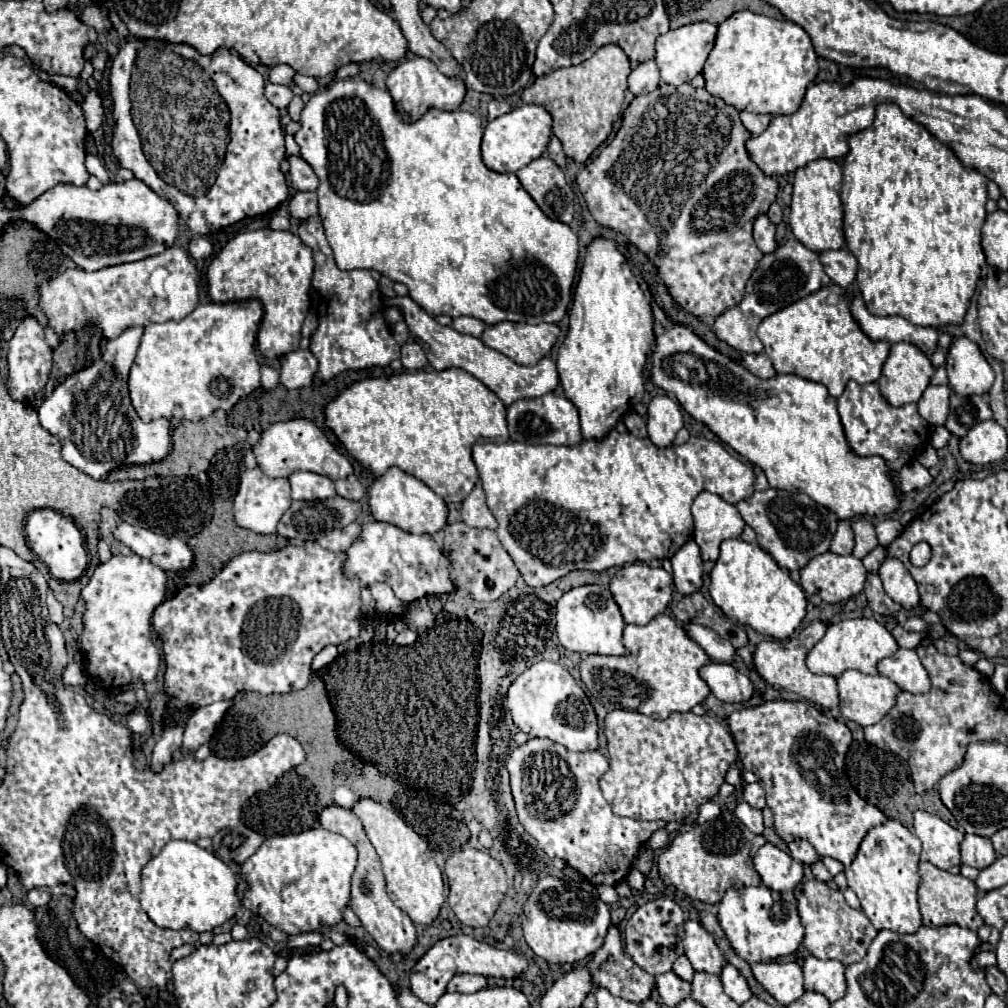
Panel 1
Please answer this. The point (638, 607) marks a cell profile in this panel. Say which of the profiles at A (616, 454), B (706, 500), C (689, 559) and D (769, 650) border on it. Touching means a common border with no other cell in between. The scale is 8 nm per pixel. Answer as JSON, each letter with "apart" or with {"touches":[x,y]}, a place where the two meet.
{"A":{"touches":[631,563]},"B":"apart","C":{"touches":[673,581]},"D":"apart"}

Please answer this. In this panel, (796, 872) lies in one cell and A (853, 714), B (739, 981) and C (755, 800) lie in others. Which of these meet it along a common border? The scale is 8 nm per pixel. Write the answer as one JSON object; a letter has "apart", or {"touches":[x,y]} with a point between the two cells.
{"A":"apart","B":"apart","C":"apart"}

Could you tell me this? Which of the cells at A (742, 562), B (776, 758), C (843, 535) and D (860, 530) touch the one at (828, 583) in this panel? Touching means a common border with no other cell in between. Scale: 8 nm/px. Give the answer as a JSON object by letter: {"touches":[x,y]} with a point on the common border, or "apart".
{"A":{"touches":[802,587]},"B":"apart","C":{"touches":[839,554]},"D":{"touches":[856,557]}}

